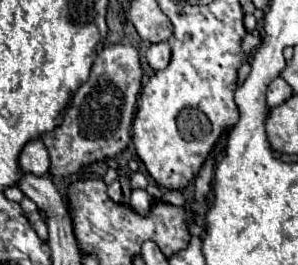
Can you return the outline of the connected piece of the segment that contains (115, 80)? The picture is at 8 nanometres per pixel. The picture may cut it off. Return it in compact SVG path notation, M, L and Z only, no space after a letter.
M116 43L104 47L98 53L90 79L74 93L72 105L66 109L62 125L52 133L42 135L42 143L50 155L50 173L54 177L70 177L78 173L82 165L116 157L126 149L132 131L132 117L136 113L140 79L140 57L132 45Z

